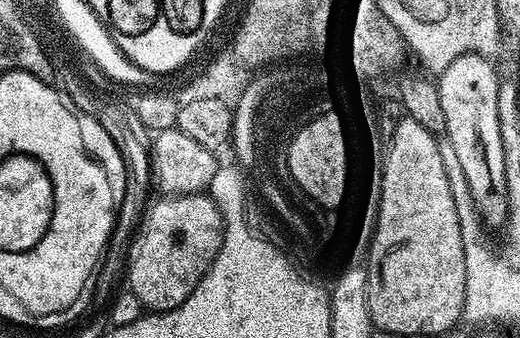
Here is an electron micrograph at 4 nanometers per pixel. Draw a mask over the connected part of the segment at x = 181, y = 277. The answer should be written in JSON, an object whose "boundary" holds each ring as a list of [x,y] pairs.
{"boundary":[[[207,193],[160,196],[139,223],[126,251],[127,289],[143,304],[145,311],[163,312],[178,308],[198,288],[206,272],[214,264],[224,239],[224,217]]]}

